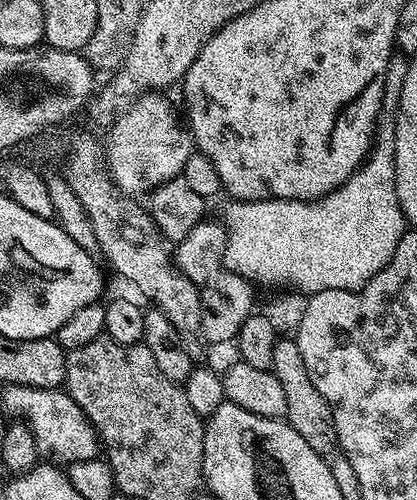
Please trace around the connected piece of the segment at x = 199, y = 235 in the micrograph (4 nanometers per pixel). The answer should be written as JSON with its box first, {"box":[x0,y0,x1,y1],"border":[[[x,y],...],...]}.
{"box":[173,219,256,343],"border":[[[205,219],[196,224],[187,238],[178,241],[173,252],[174,263],[185,277],[191,278],[202,290],[201,313],[203,334],[206,343],[232,343],[247,317],[254,313],[256,287],[252,281],[242,278],[225,268],[226,230],[224,223]]]}

